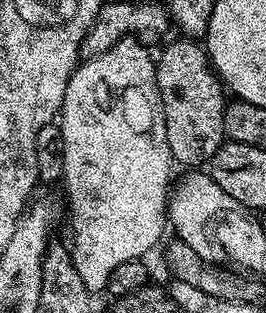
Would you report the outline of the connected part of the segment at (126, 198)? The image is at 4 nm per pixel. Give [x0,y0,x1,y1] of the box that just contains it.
[60,36,172,292]

